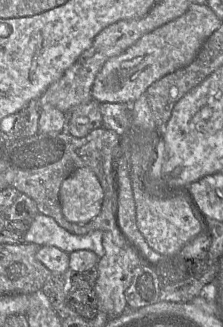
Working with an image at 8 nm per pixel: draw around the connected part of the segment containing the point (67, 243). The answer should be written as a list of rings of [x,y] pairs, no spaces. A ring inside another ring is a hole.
[[[38,213],[24,234],[24,242],[40,247],[54,246],[68,254],[77,250],[90,250],[100,258],[104,254],[102,236],[101,230],[86,235],[72,234],[60,227],[53,218]]]

